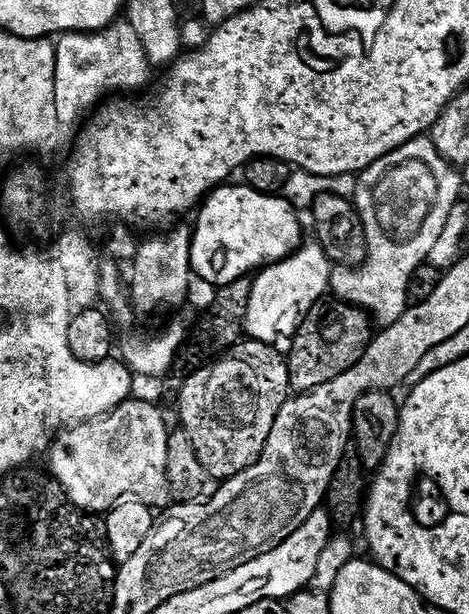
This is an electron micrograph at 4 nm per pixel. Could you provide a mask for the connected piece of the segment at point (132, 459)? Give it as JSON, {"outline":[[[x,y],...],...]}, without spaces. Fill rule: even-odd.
{"outline":[[[136,401],[123,402],[102,418],[79,423],[55,435],[50,446],[50,473],[62,484],[65,495],[79,510],[100,516],[125,500],[145,502],[153,508],[167,507],[173,501],[166,474],[166,448],[170,426],[164,423],[164,414],[154,403]]]}

